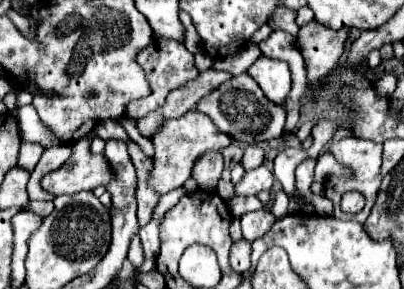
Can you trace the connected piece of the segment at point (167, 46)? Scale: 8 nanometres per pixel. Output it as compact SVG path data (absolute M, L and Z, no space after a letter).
M154 37L142 51L136 53L136 61L138 61L140 67L146 71L148 81L150 81L150 87L152 87L152 93L150 93L146 99L130 101L130 103L126 105L124 115L130 117L130 119L134 119L134 121L138 121L138 119L146 117L150 111L162 107L166 95L168 95L172 89L182 87L186 81L198 77L198 69L194 67L194 55L184 47L184 43L180 43L180 41L176 41L176 39Z

